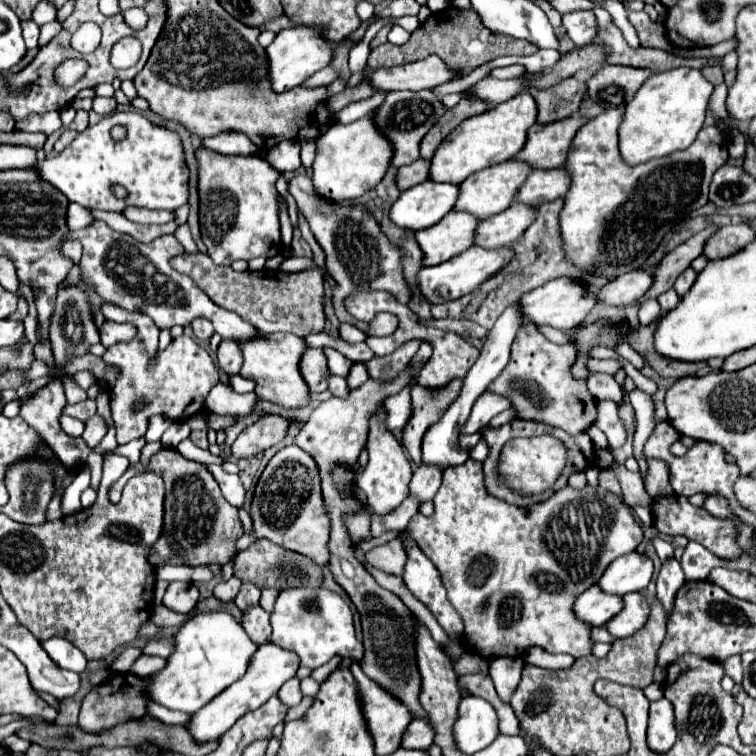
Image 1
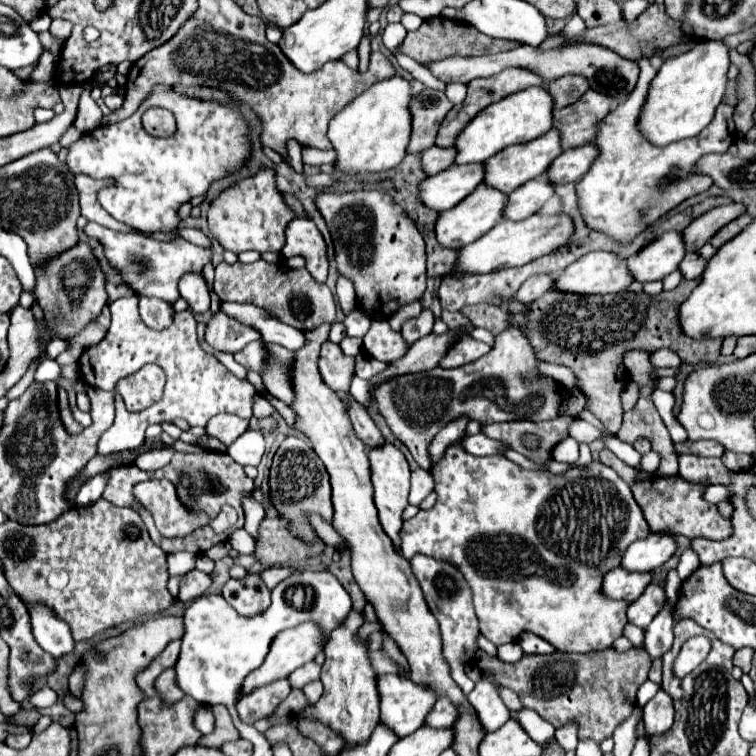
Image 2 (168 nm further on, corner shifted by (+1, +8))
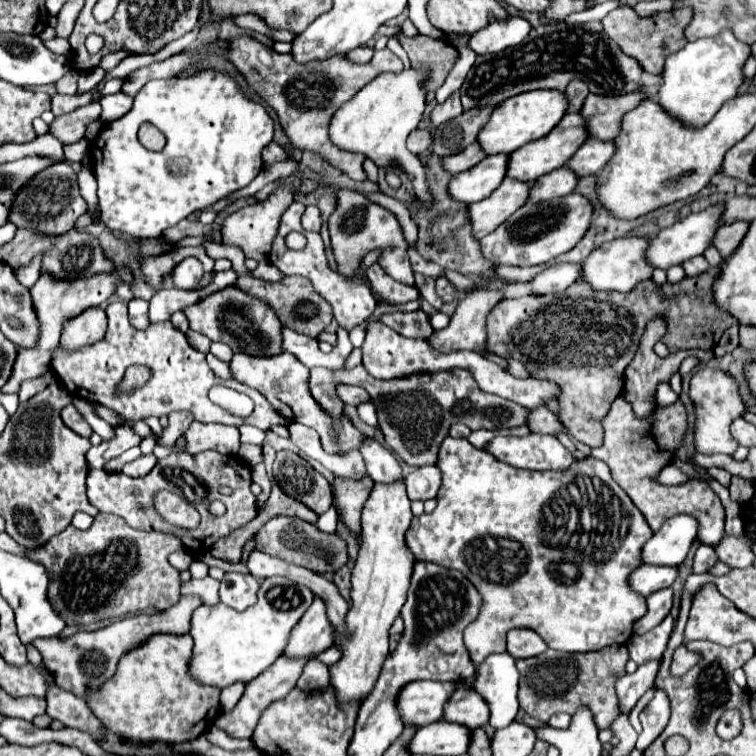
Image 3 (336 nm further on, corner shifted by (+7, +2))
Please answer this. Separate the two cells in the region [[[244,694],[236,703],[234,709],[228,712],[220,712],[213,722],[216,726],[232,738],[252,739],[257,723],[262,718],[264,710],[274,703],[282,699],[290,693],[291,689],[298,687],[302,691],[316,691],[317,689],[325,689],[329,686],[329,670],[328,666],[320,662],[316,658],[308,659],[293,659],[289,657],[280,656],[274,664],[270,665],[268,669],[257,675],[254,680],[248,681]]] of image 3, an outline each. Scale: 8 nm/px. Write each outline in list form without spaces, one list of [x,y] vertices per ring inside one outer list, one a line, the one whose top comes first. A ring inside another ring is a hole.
[[[280,656],[274,664],[270,665],[268,669],[257,675],[254,680],[248,681],[244,694],[240,697],[236,703],[234,709],[228,712],[220,712],[217,718],[213,722],[213,726],[216,726],[232,738],[252,739],[255,729],[257,729],[257,723],[262,718],[264,710],[274,703],[282,699],[290,693],[291,689],[296,687],[298,678],[302,676],[304,665],[308,662],[308,659],[293,659],[289,657]]]
[[[311,658],[304,665],[302,676],[298,678],[296,687],[302,691],[316,691],[329,686],[328,666],[316,658]]]

